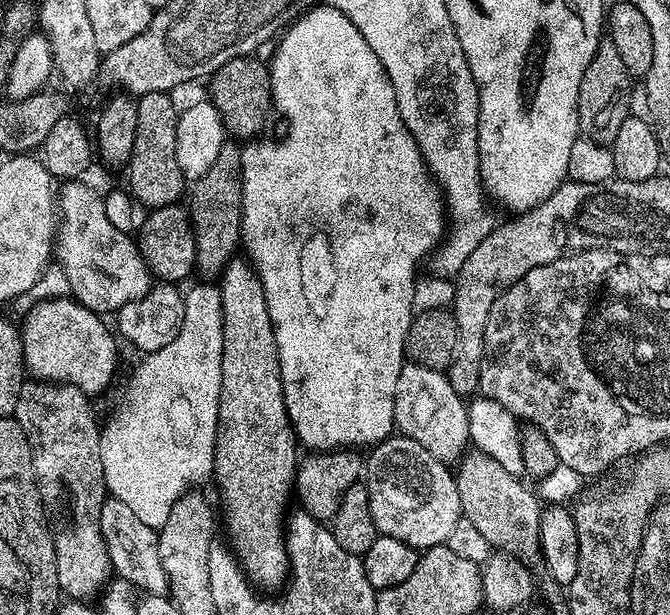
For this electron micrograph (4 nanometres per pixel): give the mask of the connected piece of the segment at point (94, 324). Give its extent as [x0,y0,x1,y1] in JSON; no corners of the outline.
[22,298,117,394]

